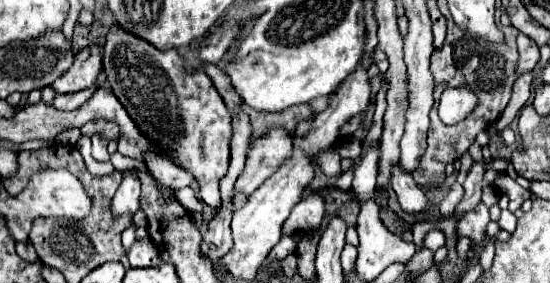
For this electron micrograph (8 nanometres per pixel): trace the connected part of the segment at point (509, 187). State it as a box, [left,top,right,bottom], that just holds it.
[495,177,531,213]

